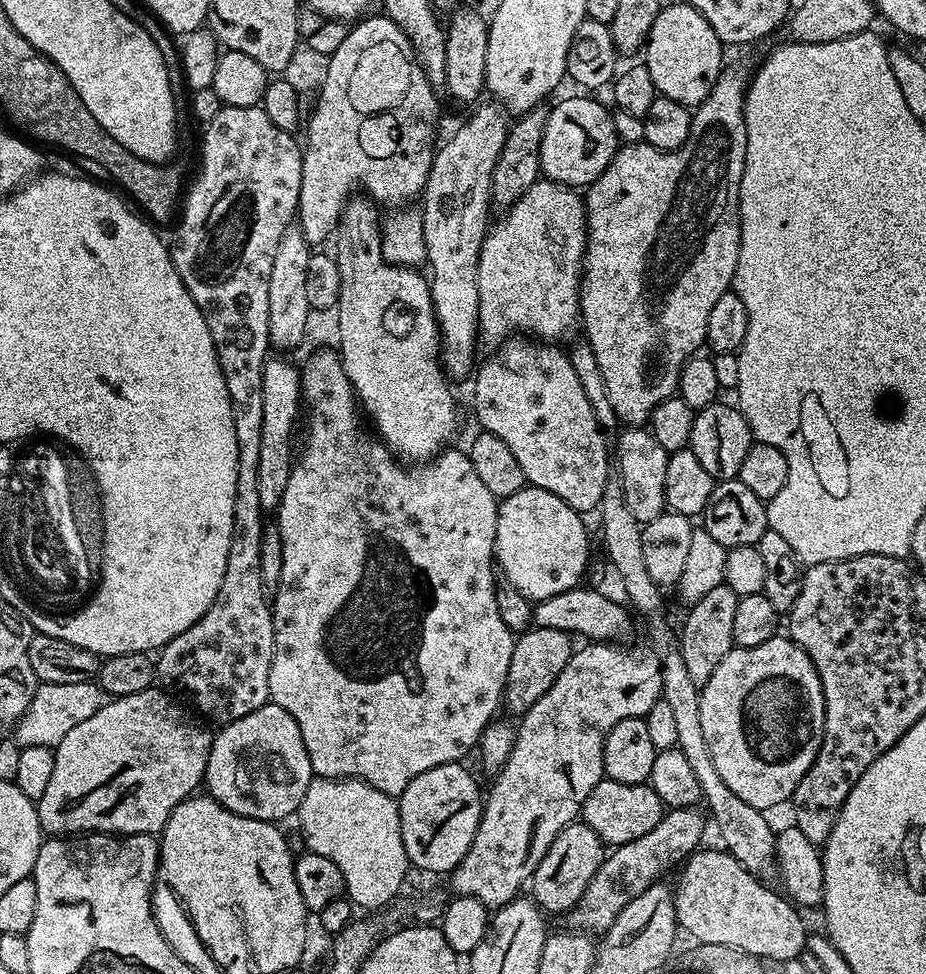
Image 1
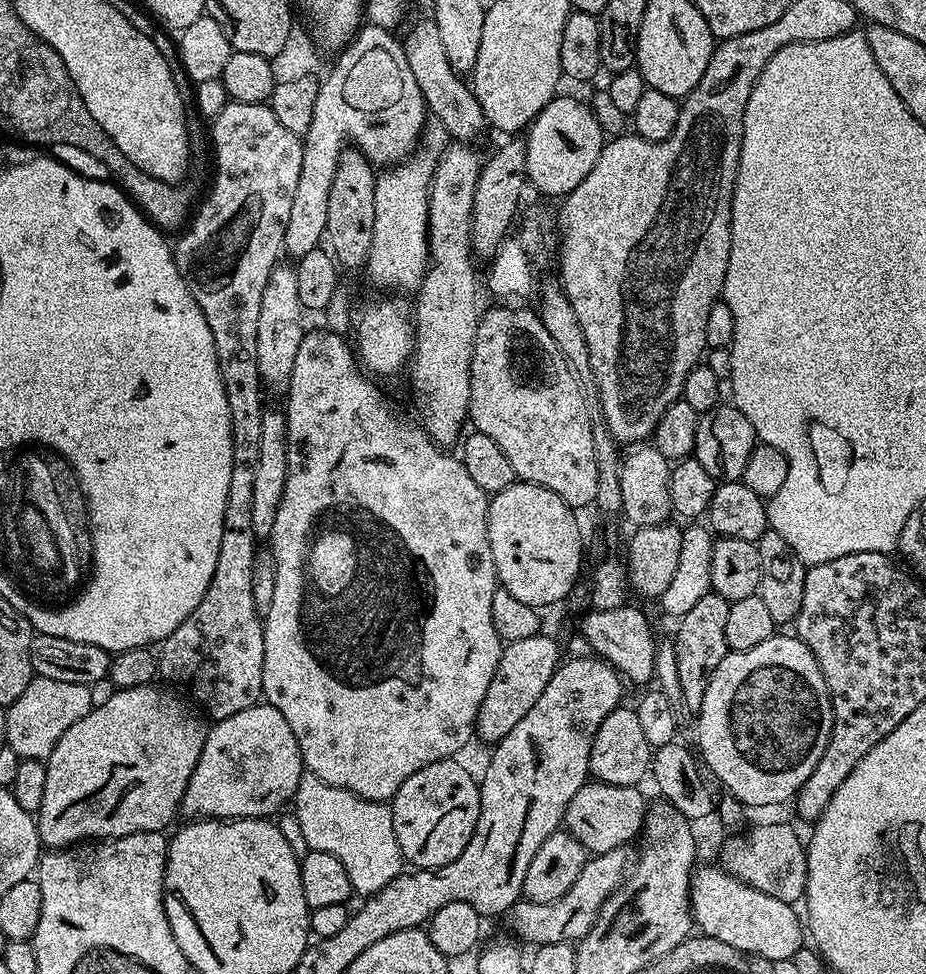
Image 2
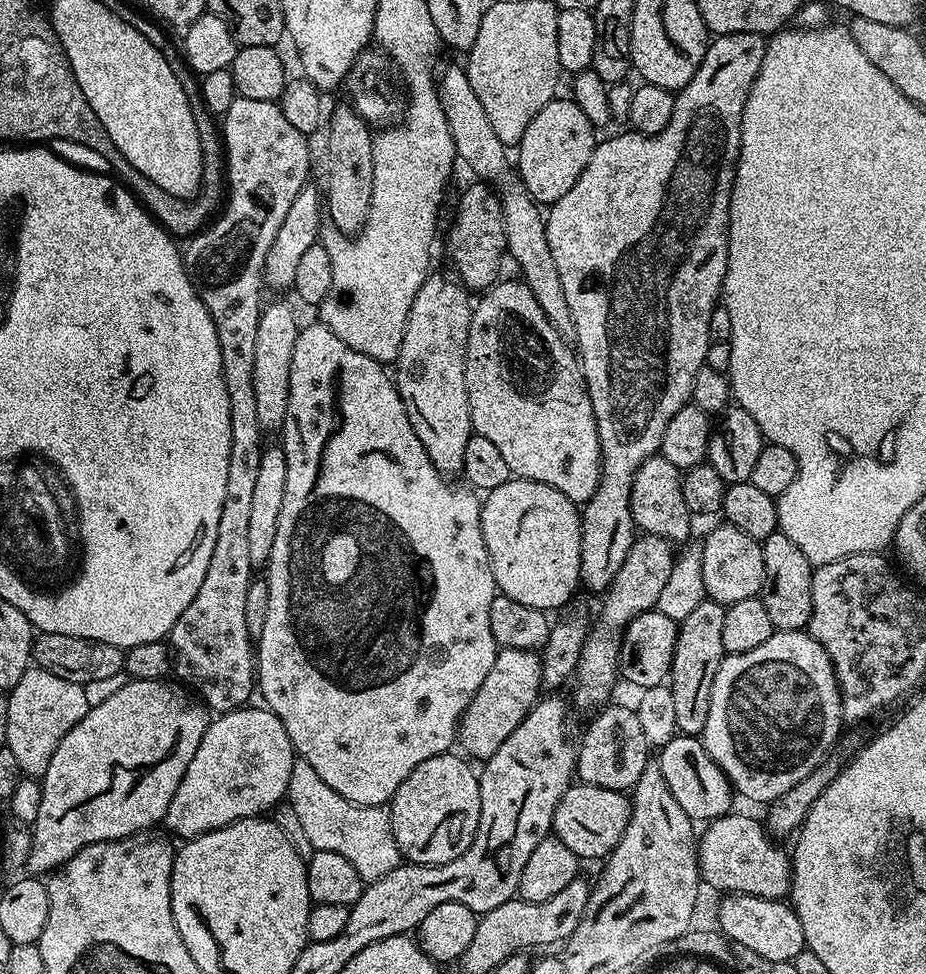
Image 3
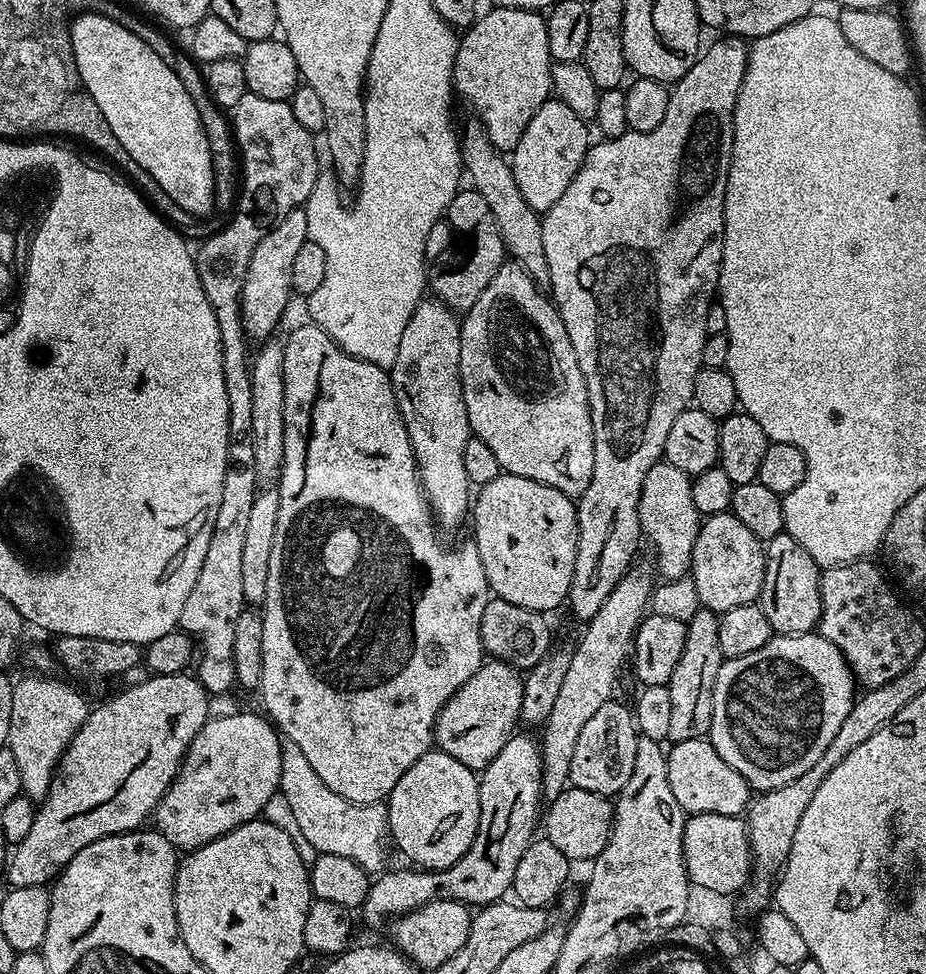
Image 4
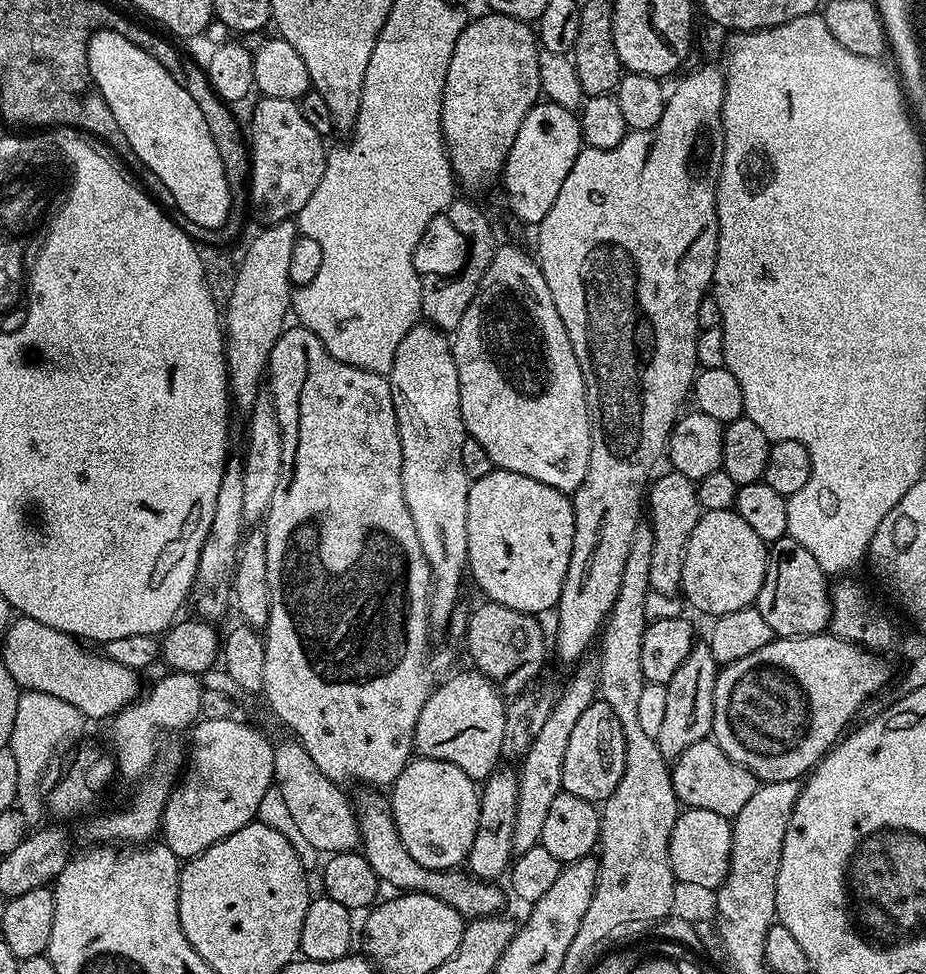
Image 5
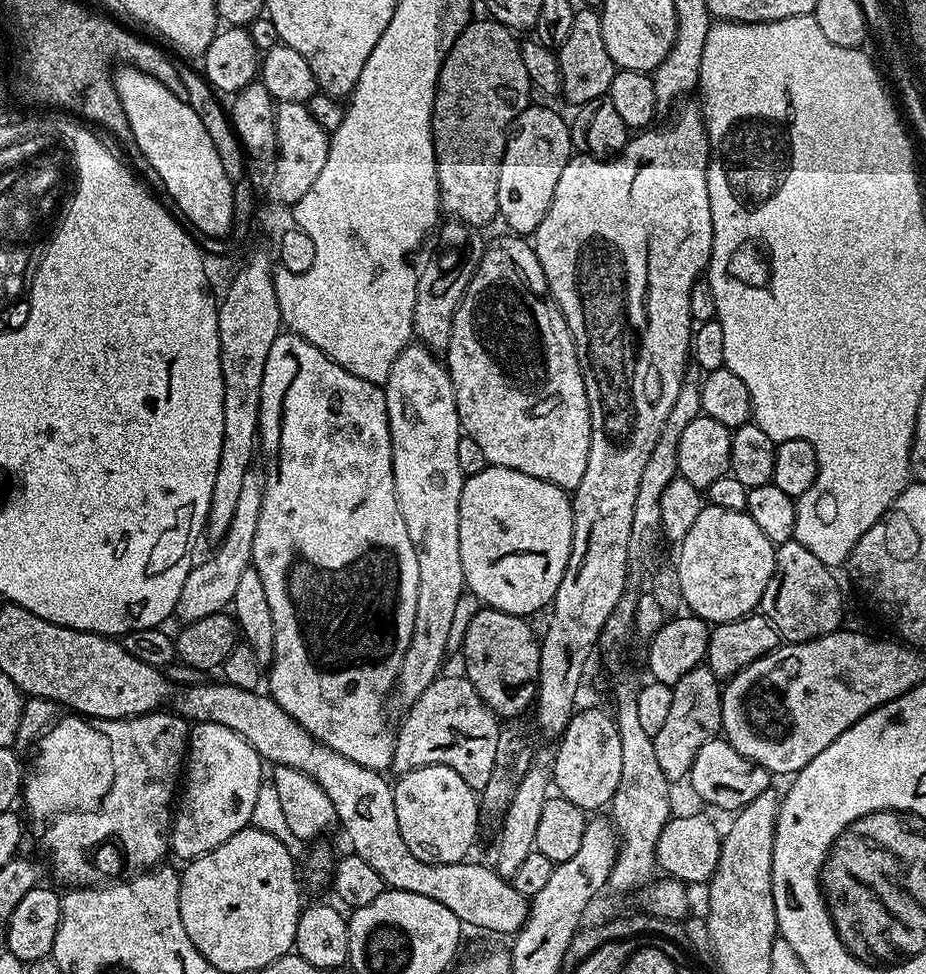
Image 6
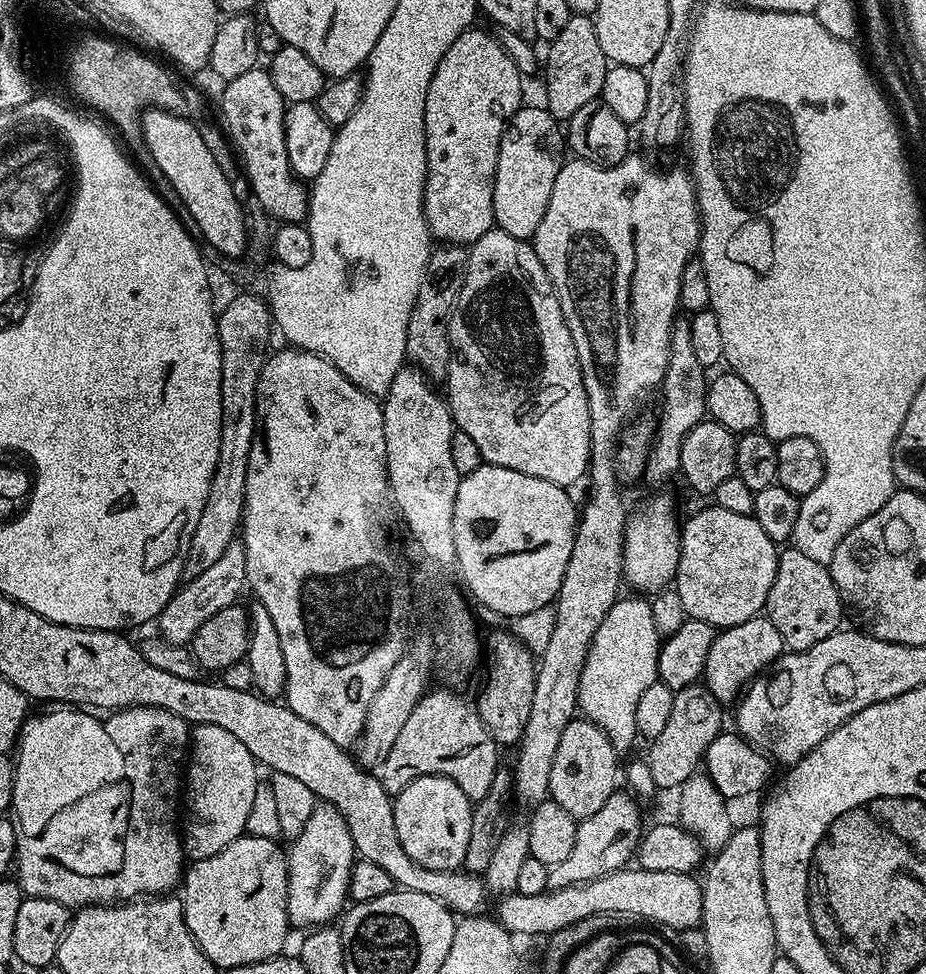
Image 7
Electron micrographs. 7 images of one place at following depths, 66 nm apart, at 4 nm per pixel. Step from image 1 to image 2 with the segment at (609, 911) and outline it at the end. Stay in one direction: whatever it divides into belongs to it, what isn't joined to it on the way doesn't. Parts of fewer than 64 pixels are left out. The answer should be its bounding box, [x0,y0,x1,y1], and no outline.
[510,847,630,946]

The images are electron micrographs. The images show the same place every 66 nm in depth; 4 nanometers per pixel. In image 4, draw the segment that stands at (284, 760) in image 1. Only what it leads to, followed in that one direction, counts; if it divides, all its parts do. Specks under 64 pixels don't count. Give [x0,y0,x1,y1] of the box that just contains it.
[154,712,282,850]

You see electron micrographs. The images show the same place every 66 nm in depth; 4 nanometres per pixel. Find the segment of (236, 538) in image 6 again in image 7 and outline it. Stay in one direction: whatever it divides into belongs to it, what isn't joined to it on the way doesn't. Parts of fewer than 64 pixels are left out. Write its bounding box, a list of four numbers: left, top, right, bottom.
[158,542,247,645]

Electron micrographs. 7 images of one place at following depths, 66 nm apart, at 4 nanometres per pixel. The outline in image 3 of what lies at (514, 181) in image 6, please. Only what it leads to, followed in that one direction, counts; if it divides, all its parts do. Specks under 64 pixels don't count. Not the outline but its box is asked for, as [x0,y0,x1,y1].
[518,98,597,206]

